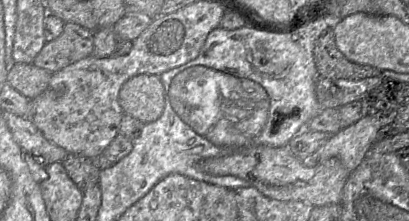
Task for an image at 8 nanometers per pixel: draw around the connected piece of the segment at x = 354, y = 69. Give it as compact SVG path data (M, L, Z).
M327 29L316 41L314 60L321 77L360 80L379 76L383 70L349 60L337 47L334 29Z

